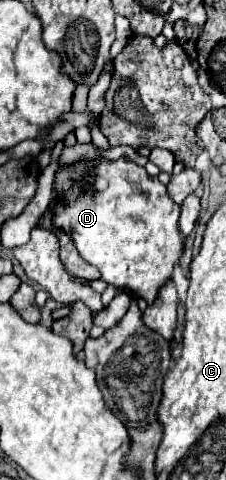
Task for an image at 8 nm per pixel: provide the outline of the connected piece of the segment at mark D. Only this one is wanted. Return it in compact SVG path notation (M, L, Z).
M99 157L91 163L81 159L71 165L61 165L55 173L53 189L53 201L49 205L53 211L53 227L73 239L81 257L101 271L103 281L119 291L137 293L151 305L159 295L159 287L171 279L173 265L183 253L183 241L177 227L179 205L171 201L165 185L157 177L149 177L145 167L139 167L125 157L115 161Z

